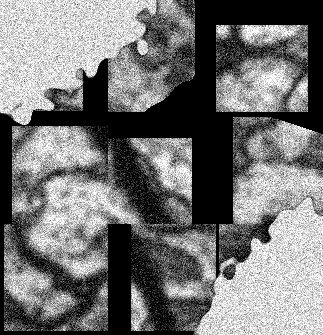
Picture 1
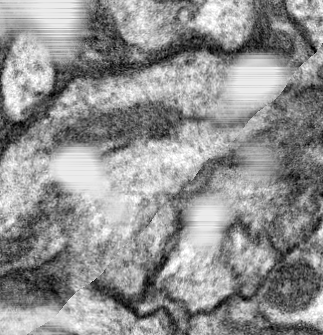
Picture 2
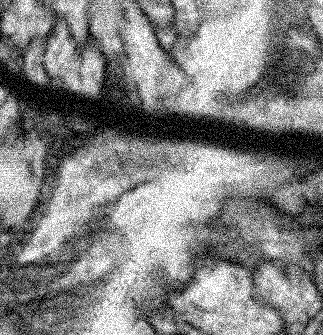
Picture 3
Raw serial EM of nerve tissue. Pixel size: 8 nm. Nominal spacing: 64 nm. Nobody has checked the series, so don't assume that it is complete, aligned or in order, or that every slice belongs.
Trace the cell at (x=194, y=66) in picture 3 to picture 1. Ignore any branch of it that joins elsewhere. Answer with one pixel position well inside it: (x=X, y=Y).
(x=284, y=194)

